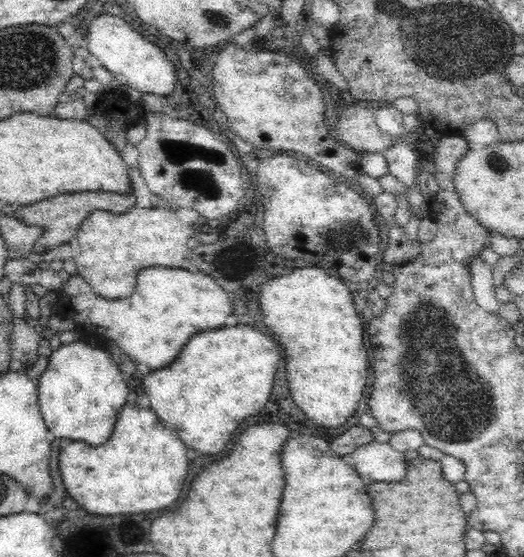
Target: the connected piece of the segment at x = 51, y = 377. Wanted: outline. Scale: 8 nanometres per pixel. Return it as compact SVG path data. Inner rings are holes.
M80 340L52 351L45 371L36 380L38 404L50 437L84 441L93 447L111 437L129 389L109 353Z

